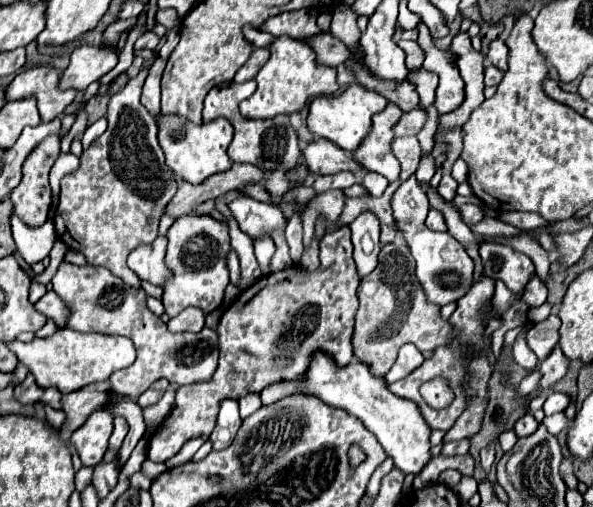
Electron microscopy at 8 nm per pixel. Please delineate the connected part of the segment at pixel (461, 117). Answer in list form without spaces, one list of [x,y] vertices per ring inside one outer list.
[[[461,32],[451,42],[451,52],[457,58],[457,66],[461,70],[463,82],[465,82],[465,102],[455,110],[455,114],[443,114],[439,120],[439,126],[463,126],[469,118],[469,114],[485,100],[483,98],[483,56],[481,52],[475,52],[471,46],[471,38],[467,32]]]

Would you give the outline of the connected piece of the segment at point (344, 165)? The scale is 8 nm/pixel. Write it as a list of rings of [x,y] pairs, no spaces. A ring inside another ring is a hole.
[[[323,138],[311,142],[309,146],[303,148],[303,158],[309,168],[309,172],[325,176],[325,174],[335,174],[341,170],[357,172],[359,164],[347,154],[345,150],[339,150],[333,142],[327,142]]]

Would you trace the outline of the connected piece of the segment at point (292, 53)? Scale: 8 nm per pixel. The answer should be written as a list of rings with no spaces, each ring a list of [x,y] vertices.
[[[275,38],[269,46],[269,60],[257,74],[257,90],[251,98],[243,100],[239,112],[243,118],[273,118],[277,114],[293,114],[299,112],[309,98],[329,96],[335,94],[337,84],[337,70],[317,64],[315,52],[307,42],[299,42],[293,38]]]

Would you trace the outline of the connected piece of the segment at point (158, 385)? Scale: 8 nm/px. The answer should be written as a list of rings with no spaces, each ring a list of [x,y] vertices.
[[[167,380],[155,382],[151,388],[147,388],[147,392],[143,392],[143,394],[137,398],[137,404],[139,404],[141,408],[147,408],[147,406],[151,406],[151,404],[159,402],[159,398],[161,398],[161,396],[163,396],[163,392],[167,390],[167,386],[169,386],[169,382],[167,382]]]

